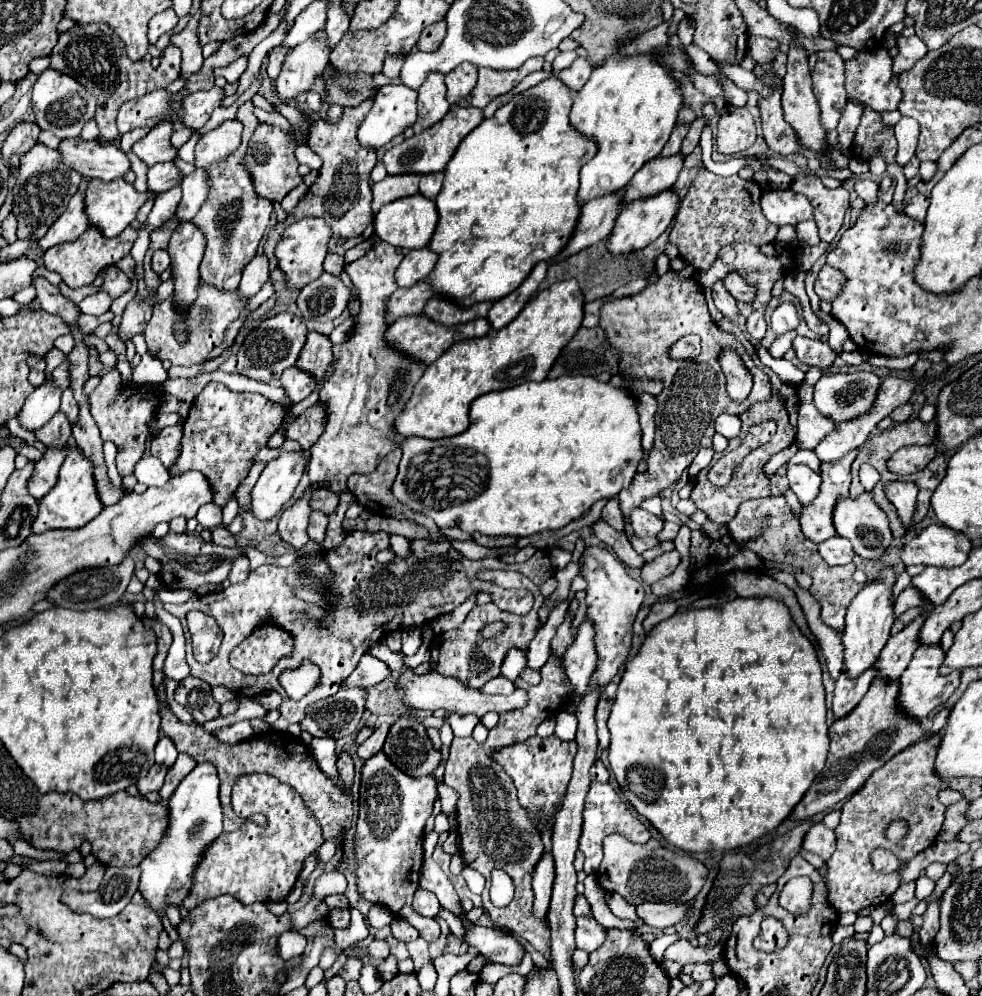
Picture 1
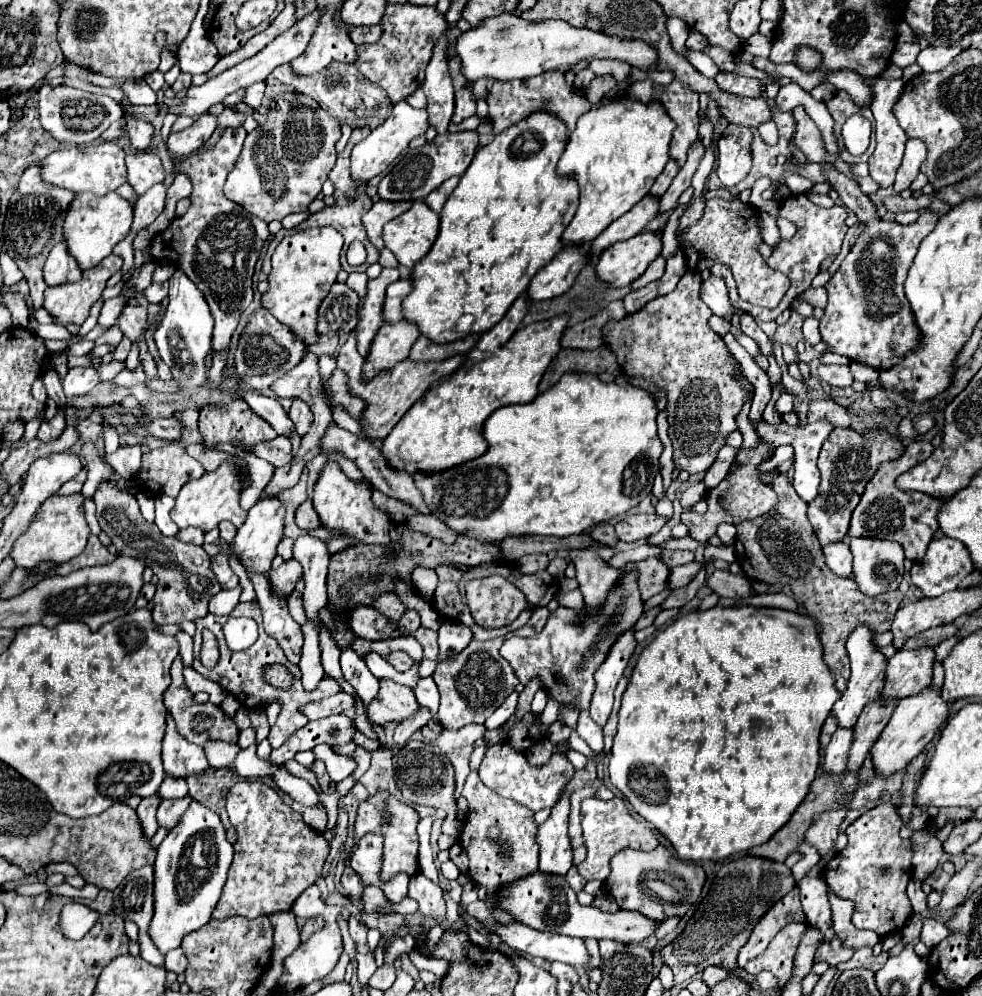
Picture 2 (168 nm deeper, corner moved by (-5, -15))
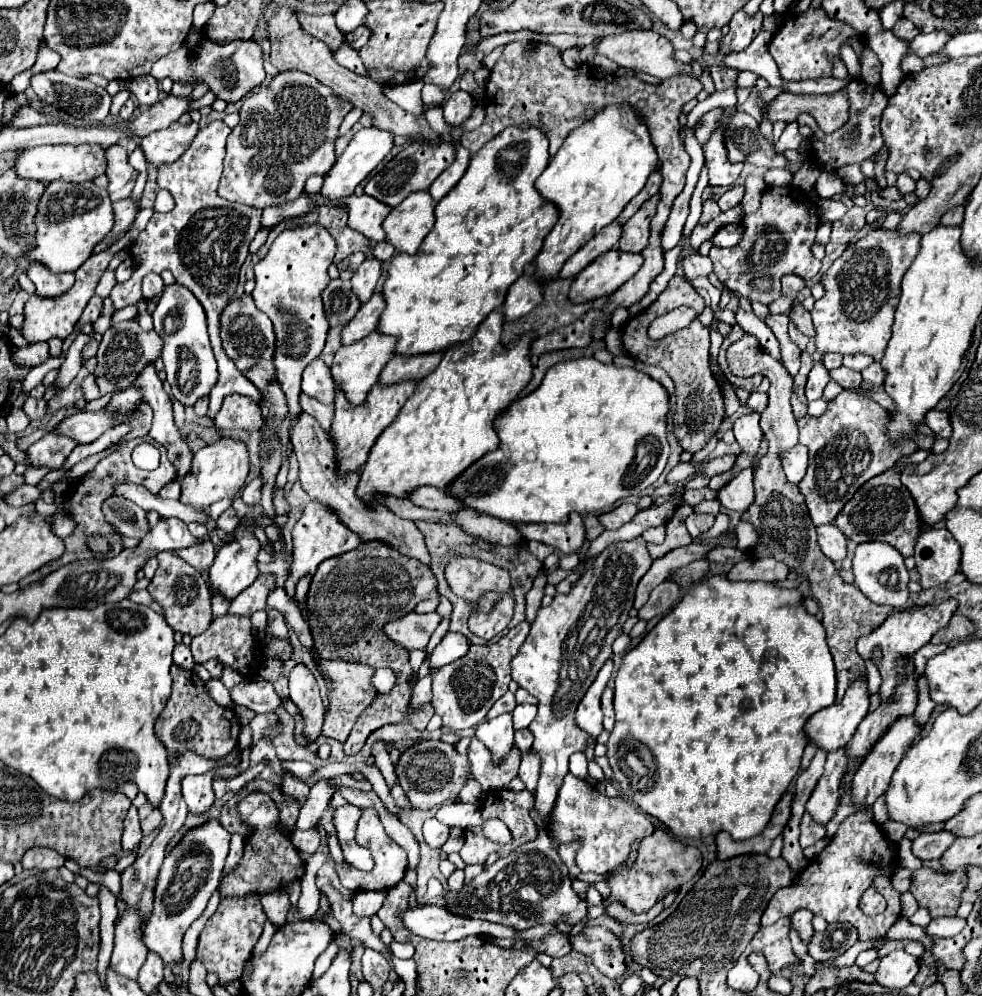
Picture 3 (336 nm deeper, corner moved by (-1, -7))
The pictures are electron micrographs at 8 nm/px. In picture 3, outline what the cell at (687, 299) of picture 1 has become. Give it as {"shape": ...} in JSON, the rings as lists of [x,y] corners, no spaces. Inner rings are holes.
{"shape":[[[673,277],[669,281],[669,287],[659,295],[659,299],[651,307],[647,307],[641,315],[627,321],[623,325],[621,333],[623,333],[625,351],[633,359],[639,359],[649,365],[659,365],[673,379],[673,383],[675,383],[675,415],[673,415],[675,429],[673,429],[673,433],[677,435],[677,439],[685,451],[697,453],[707,445],[709,437],[713,433],[717,433],[717,429],[723,421],[723,413],[725,413],[719,383],[715,381],[711,367],[709,367],[709,329],[699,319],[693,319],[689,327],[679,329],[663,339],[655,341],[655,339],[649,339],[649,335],[647,335],[647,327],[653,319],[657,319],[659,315],[665,315],[681,305],[693,307],[697,313],[703,313],[703,309],[705,309],[701,295],[697,295],[697,291],[687,283],[687,279]]]}

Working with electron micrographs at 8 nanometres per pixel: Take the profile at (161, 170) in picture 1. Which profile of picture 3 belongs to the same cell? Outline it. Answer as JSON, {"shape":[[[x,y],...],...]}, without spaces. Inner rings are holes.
{"shape":[[[123,199],[123,201],[113,203],[113,215],[115,215],[113,229],[109,231],[109,235],[101,243],[97,243],[97,247],[93,249],[93,253],[101,253],[107,247],[111,247],[117,239],[121,239],[129,231],[129,227],[135,221],[137,213],[139,213],[139,207],[131,199]]]}

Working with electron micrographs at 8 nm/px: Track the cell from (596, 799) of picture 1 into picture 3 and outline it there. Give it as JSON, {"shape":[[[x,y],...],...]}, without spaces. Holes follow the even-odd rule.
{"shape":[[[567,773],[559,795],[555,799],[553,811],[549,815],[547,834],[555,849],[570,840],[579,839],[581,847],[575,855],[575,863],[583,873],[611,873],[615,871],[629,855],[631,843],[635,839],[645,839],[653,833],[653,823],[629,801],[621,797],[605,797],[593,785],[575,775]]]}

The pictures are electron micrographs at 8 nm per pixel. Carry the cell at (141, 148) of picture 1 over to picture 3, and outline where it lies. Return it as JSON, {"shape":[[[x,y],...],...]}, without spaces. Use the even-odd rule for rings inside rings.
{"shape":[[[113,145],[105,151],[105,157],[107,157],[105,175],[109,179],[107,191],[111,201],[127,199],[137,179],[137,171],[127,161],[127,151],[121,145]]]}

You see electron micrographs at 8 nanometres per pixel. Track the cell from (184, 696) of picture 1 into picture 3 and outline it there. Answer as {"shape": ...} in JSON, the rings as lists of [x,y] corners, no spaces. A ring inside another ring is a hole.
{"shape":[[[177,665],[171,667],[173,677],[173,693],[155,723],[155,735],[167,749],[167,753],[175,759],[185,751],[193,751],[205,759],[221,759],[237,749],[237,737],[241,725],[235,713],[229,709],[229,717],[225,717],[227,709],[219,707],[207,693],[205,683],[199,681],[195,671],[181,669]]]}

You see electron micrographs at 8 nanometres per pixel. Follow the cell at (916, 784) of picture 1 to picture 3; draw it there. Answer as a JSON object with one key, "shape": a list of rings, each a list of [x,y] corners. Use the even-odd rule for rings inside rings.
{"shape":[[[855,811],[841,825],[831,843],[811,859],[811,863],[795,877],[795,883],[777,891],[765,909],[761,925],[771,925],[781,917],[791,917],[797,909],[809,909],[815,915],[821,915],[827,923],[845,921],[857,929],[859,941],[879,941],[885,939],[889,927],[901,917],[899,893],[891,887],[891,871],[897,863],[897,855],[893,843],[883,835],[879,825],[873,821],[873,815],[865,815],[865,811]],[[877,871],[885,871],[877,875]],[[875,887],[885,899],[887,909],[881,915],[867,917],[859,909],[859,899],[865,889]]]}

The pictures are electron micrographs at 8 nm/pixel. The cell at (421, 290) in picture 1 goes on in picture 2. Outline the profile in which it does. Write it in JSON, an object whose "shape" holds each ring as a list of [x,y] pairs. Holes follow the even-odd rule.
{"shape":[[[405,319],[383,325],[375,335],[373,347],[367,355],[365,379],[371,379],[377,369],[389,369],[393,367],[393,363],[405,359],[417,337],[419,337],[417,325]]]}

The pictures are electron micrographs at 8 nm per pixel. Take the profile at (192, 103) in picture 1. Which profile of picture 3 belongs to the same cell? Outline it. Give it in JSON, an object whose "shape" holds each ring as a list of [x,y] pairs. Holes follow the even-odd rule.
{"shape":[[[173,123],[167,129],[161,129],[161,131],[155,131],[153,135],[143,137],[139,147],[145,155],[145,161],[151,163],[153,167],[175,163],[183,155],[185,147],[189,147],[197,131],[199,131],[197,123],[189,123],[189,125]]]}

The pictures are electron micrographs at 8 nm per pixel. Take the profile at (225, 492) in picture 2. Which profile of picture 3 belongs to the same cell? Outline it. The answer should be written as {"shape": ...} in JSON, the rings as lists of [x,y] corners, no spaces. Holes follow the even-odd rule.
{"shape":[[[221,437],[219,441],[205,445],[193,457],[193,475],[181,483],[181,503],[191,503],[197,509],[207,509],[211,503],[229,497],[233,499],[239,489],[245,487],[249,473],[247,445],[235,437]]]}

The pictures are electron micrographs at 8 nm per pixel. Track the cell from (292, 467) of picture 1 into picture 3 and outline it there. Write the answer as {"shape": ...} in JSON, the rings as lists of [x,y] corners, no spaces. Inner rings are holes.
{"shape":[[[235,529],[235,537],[233,543],[217,551],[209,571],[209,591],[217,591],[227,601],[233,601],[257,579],[257,551],[261,547],[251,529]]]}

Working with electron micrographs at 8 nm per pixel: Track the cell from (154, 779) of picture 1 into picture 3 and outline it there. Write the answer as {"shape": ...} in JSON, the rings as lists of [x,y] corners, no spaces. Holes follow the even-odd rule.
{"shape":[[[131,807],[127,817],[125,817],[125,827],[123,827],[123,837],[121,837],[121,847],[123,851],[129,851],[141,841],[141,827],[139,827],[139,817],[137,817],[137,807]]]}

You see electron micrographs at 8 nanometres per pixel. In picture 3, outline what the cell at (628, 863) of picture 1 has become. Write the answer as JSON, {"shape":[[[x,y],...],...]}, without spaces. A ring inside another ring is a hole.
{"shape":[[[655,829],[653,835],[645,837],[641,841],[641,847],[639,847],[639,857],[637,857],[637,863],[631,867],[631,869],[623,869],[623,867],[617,867],[617,871],[609,873],[609,887],[611,887],[611,897],[601,903],[601,905],[589,905],[589,919],[595,919],[599,915],[605,913],[605,907],[609,905],[609,901],[613,899],[619,899],[621,903],[625,903],[627,909],[631,909],[633,913],[643,913],[643,911],[649,911],[659,899],[663,899],[671,889],[677,889],[681,887],[683,883],[691,881],[697,871],[701,867],[701,851],[697,847],[691,847],[691,845],[683,845],[681,841],[673,839],[667,831],[663,829]]]}

